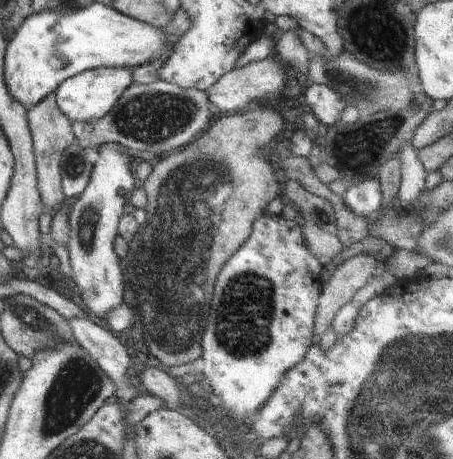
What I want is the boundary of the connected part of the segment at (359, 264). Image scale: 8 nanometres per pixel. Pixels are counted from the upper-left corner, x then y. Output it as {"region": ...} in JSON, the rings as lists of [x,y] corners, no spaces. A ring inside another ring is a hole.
{"region":[[[355,255],[333,269],[331,279],[324,283],[318,300],[313,333],[320,336],[331,329],[337,311],[353,300],[373,278],[379,260],[373,255]]]}

